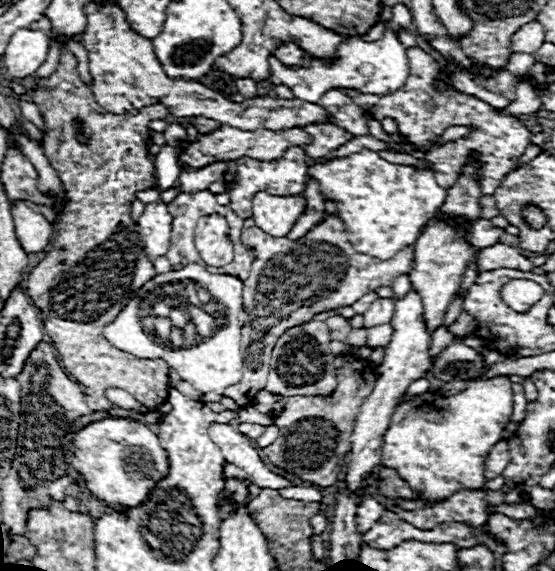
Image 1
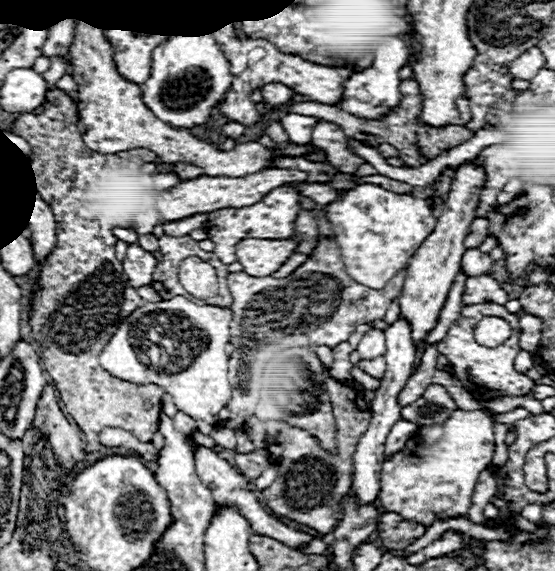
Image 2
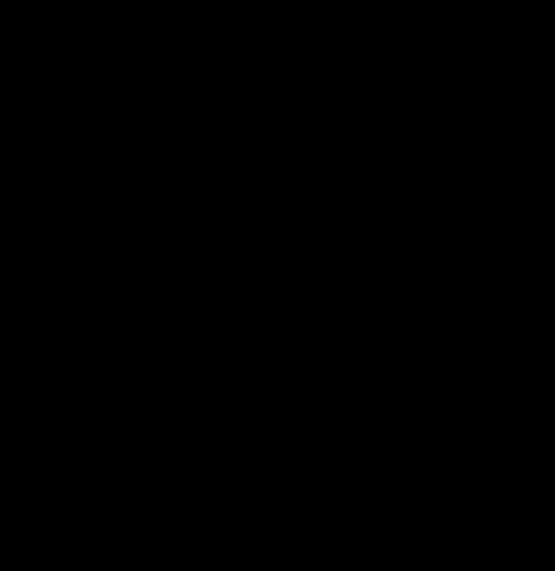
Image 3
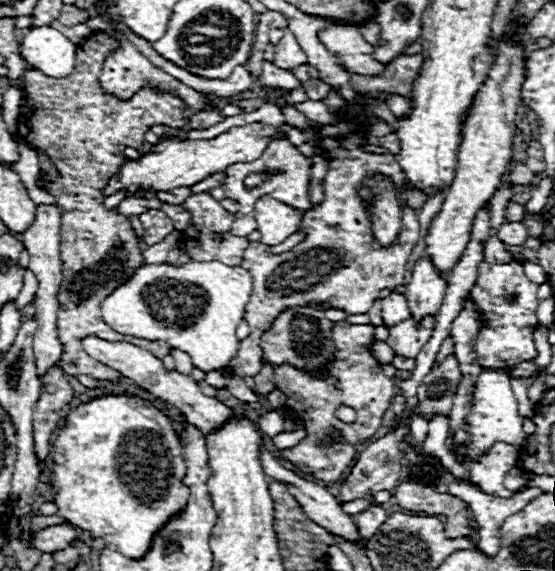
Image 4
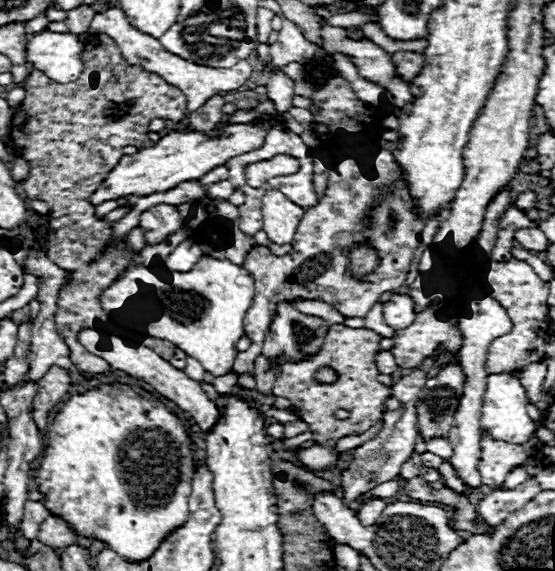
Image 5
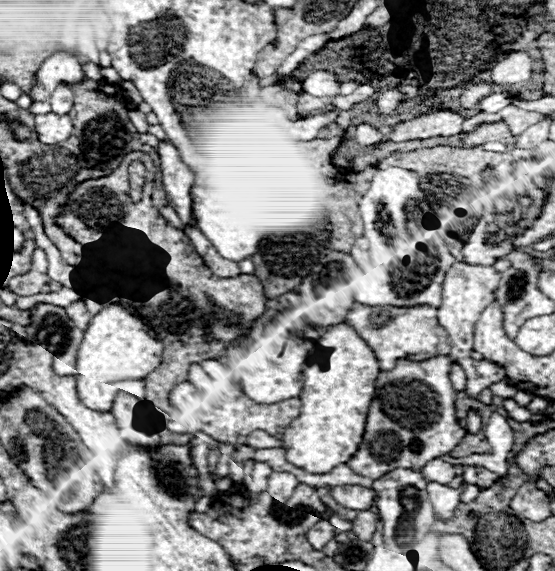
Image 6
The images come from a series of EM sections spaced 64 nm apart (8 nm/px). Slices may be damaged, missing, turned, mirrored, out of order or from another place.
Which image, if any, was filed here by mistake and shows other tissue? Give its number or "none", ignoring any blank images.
6

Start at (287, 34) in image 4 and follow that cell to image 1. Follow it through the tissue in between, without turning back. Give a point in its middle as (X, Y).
(289, 55)

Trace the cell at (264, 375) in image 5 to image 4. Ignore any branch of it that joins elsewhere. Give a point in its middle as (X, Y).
(265, 384)

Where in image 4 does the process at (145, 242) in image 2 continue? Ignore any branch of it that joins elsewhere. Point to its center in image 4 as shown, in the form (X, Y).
(84, 131)

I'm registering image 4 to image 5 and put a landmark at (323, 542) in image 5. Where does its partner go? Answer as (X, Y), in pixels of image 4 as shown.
(321, 549)

